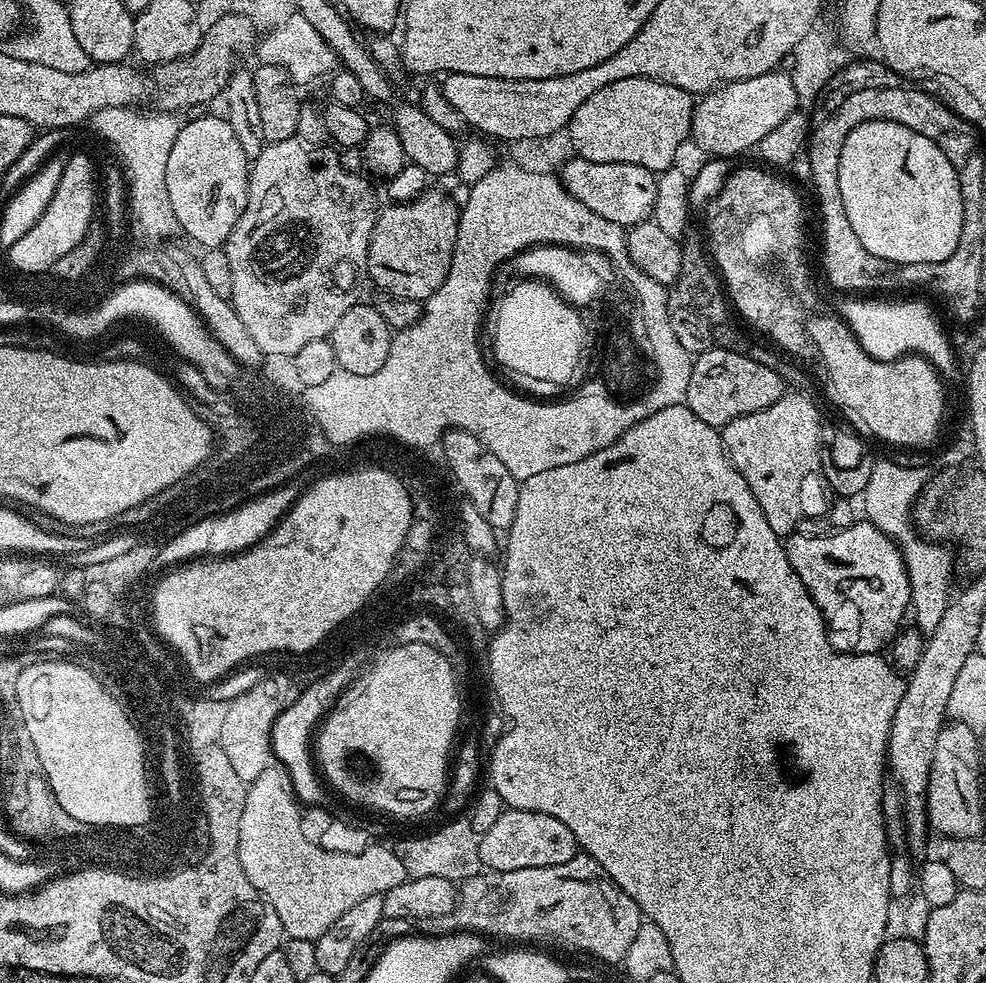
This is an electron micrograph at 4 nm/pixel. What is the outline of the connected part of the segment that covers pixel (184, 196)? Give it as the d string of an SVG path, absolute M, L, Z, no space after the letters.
M200 116L197 120L185 123L180 129L178 138L174 138L174 146L170 146L170 158L166 162L166 191L170 193L170 206L174 206L174 218L178 218L180 232L188 235L196 244L201 244L201 249L219 249L230 238L242 210L246 206L248 197L248 173L250 171L250 161L246 154L242 154L242 146L238 146L238 138L234 138L234 130L230 130L227 119L220 116Z

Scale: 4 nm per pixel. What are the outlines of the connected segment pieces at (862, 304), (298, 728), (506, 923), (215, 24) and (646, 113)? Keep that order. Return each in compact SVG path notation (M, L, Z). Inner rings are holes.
M858 298L846 299L848 301L838 309L838 314L847 322L856 341L868 356L875 360L895 360L912 353L928 360L943 381L950 383L963 379L964 374L958 366L958 356L949 335L946 332L944 334L933 312L924 303L914 300L876 302L854 299Z
M336 668L330 671L325 678L312 683L301 695L300 693L276 717L272 725L272 753L273 757L288 771L289 783L295 797L301 802L318 804L324 798L324 790L316 771L312 757L310 743L317 724L323 717L324 702L327 698L333 699L339 695L347 685L345 672ZM320 783L320 784L319 784Z
M577 854L577 856L570 862L562 862L558 866L546 866L545 868L527 868L526 870L510 870L509 872L494 872L491 870L481 870L477 876L470 876L467 880L463 881L458 888L458 903L450 913L450 920L453 920L455 927L460 930L467 930L470 933L479 934L484 936L505 936L508 940L526 940L522 942L532 942L535 936L547 938L551 932L566 932L570 926L576 926L576 932L582 928L582 924L586 924L586 918L614 918L610 920L610 924L614 926L628 926L628 941L630 936L638 934L638 926L642 922L642 913L640 907L634 902L634 898L630 898L630 894L623 892L619 886L609 878L606 874L604 867L593 857L587 854Z
M236 12L223 15L217 15L203 29L200 45L190 55L177 60L165 60L153 67L156 69L150 72L150 88L154 96L156 92L155 107L159 111L176 114L179 108L196 108L199 104L210 103L215 96L217 99L237 71L236 59L253 51L258 40L256 24L248 16L249 21Z
M622 78L622 82L610 82L610 86L602 86L602 90L590 94L578 110L574 110L574 118L568 123L566 136L572 139L572 148L577 157L590 162L622 162L642 166L657 174L673 167L676 151L689 139L692 131L693 93L682 90L678 86L663 84L661 80L650 78Z

